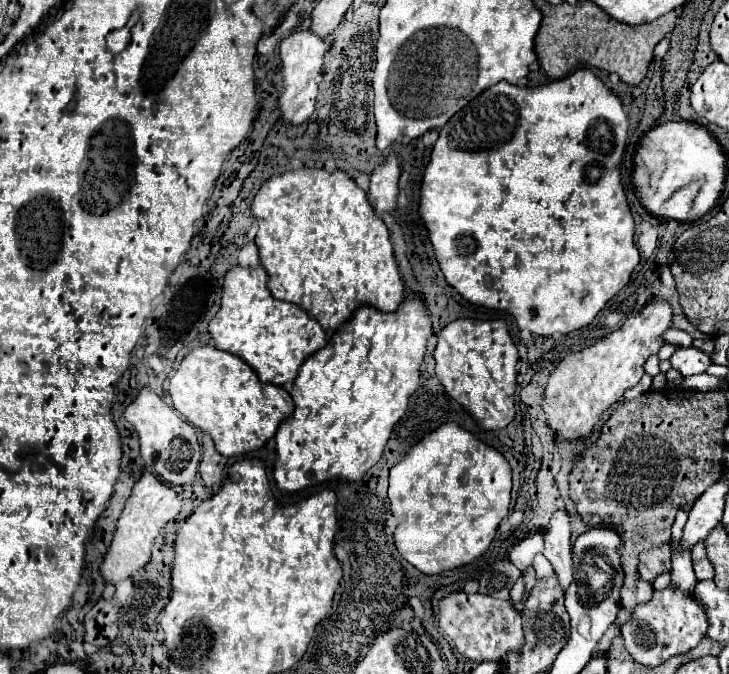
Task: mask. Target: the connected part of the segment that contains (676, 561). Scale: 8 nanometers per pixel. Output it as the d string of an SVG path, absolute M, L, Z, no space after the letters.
M681 549L673 551L673 569L671 569L671 583L675 583L679 589L693 593L697 577L691 567L691 551Z

